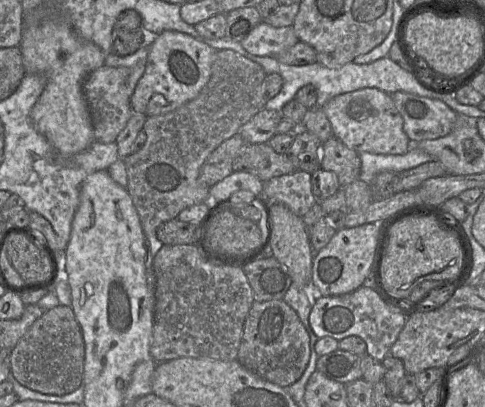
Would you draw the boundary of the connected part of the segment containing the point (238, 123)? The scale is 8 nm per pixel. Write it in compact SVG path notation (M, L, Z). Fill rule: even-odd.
M230 49L216 50L209 81L196 98L171 112L147 117L142 129L147 136L145 144L138 152L131 152L123 159L128 178L127 191L139 214L146 238L147 233L156 233L159 225L176 219L185 208L210 201L210 188L200 177L201 167L221 143L237 134L244 124L264 108L262 85L266 75L263 68L251 59Z

